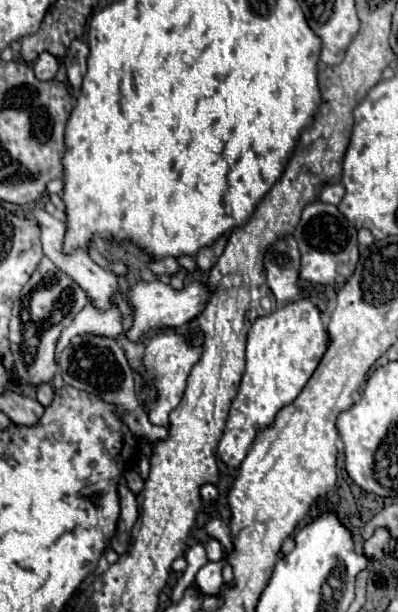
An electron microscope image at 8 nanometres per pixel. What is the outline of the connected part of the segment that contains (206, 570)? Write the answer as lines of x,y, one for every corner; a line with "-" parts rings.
218,561
218,563
206,563
198,575
196,575
196,585
204,595
216,595
220,591
220,587
224,585
222,581
222,565
226,561

